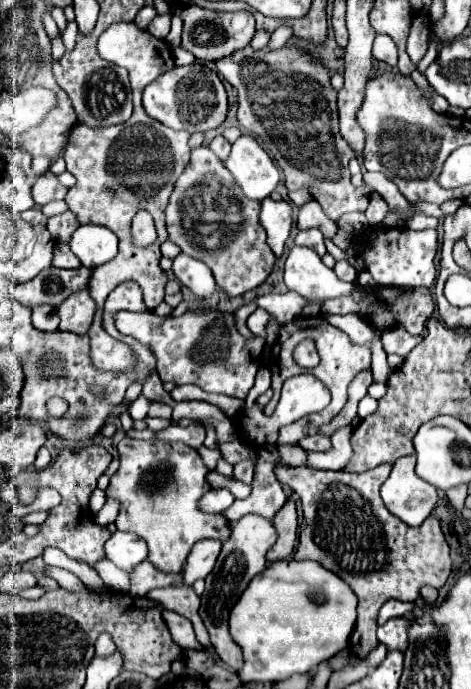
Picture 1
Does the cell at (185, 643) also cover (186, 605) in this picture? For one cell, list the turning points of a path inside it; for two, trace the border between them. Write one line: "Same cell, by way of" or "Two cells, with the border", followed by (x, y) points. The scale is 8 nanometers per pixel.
Two cells, with the border (163, 610), (173, 611), (175, 614), (180, 614), (184, 617), (187, 617), (192, 622), (194, 629)

